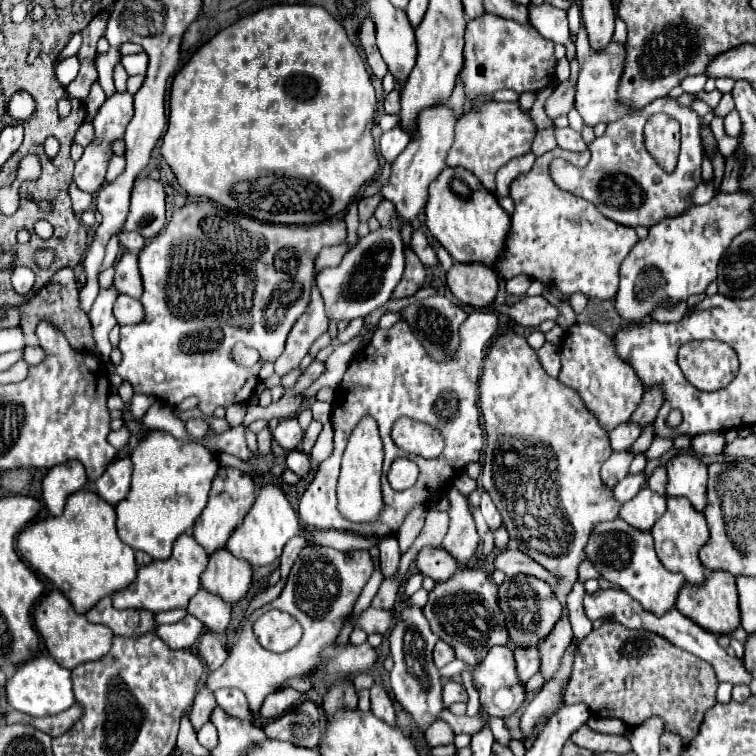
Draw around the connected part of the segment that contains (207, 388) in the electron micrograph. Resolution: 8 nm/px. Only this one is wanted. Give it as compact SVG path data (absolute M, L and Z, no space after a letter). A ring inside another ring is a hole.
M198 200L198 202L190 202L184 208L176 210L172 214L172 220L168 222L168 226L140 252L138 262L140 262L140 274L144 280L144 310L146 310L146 318L144 322L136 324L136 326L122 326L120 328L120 342L118 348L122 352L122 362L118 366L114 366L114 372L122 378L122 380L130 380L134 386L134 392L142 392L146 396L154 396L162 402L168 404L180 404L184 398L196 396L198 398L198 410L202 410L206 416L212 416L214 410L218 406L230 406L230 404L244 404L252 398L254 388L258 384L258 370L262 368L262 364L266 360L276 360L278 354L284 348L286 336L290 332L290 328L294 326L294 320L298 320L306 308L308 308L308 300L310 300L310 292L312 292L312 280L314 280L314 260L320 252L320 248L324 246L332 246L332 244L342 244L346 240L346 224L344 220L332 220L326 224L312 224L312 226L282 226L282 224L264 224L258 220L252 220L248 216L240 216L224 206L216 206L210 200ZM236 342L244 342L252 348L256 348L260 352L260 362L250 368L250 370L242 370L240 366L236 366L230 358L230 350Z

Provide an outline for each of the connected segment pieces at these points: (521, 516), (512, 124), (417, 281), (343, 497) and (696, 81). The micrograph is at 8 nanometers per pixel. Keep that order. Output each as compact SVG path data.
M512 330L498 336L484 358L480 376L480 410L486 430L482 486L500 510L504 526L518 550L526 552L546 570L560 576L560 584L554 588L554 592L564 606L564 620L560 620L552 634L538 644L540 674L548 682L556 674L556 668L560 668L560 660L568 644L572 642L572 628L564 602L566 594L576 582L576 568L584 560L588 534L592 532L592 526L596 522L614 520L620 510L620 504L616 504L616 496L612 496L612 488L602 484L600 478L600 468L612 454L610 438L608 432L600 428L596 416L584 410L584 400L580 400L580 396L576 396L572 388L564 388L558 378L548 376L540 366L536 352L526 344L526 338Z
M488 100L482 106L468 110L456 124L456 138L448 152L448 166L468 168L478 176L478 180L490 192L496 190L496 172L510 162L530 152L532 140L536 136L536 126L530 112L524 112L518 102L496 102Z
M402 224L400 226L400 234L404 240L404 256L406 256L406 270L404 276L400 280L400 284L394 288L392 298L404 298L404 296L412 296L416 290L422 288L424 280L426 280L426 266L416 258L416 254L410 248L410 238L412 238L414 228L410 224Z
M372 418L362 420L352 432L344 451L340 478L338 478L338 510L350 522L372 522L380 518L382 512L382 492L380 492L380 474L382 474L382 440Z
M702 74L702 76L690 76L690 78L686 78L680 86L684 88L684 92L694 92L694 94L696 94L696 92L702 92L706 80L708 80L706 74Z

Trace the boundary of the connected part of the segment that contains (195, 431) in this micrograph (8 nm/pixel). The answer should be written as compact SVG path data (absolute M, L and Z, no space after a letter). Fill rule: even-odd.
M190 418L186 420L186 432L194 438L202 438L206 434L206 422L204 420L196 420L196 418Z

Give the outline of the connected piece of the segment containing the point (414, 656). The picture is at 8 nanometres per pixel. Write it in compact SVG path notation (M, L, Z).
M418 606L402 608L396 620L398 622L390 632L390 650L394 658L394 668L390 672L390 686L394 700L398 700L404 706L404 710L414 718L420 732L424 734L436 720L440 720L440 714L444 712L442 704L444 680L432 660L432 650L434 644L438 642L438 636L430 630L428 620L424 618Z

